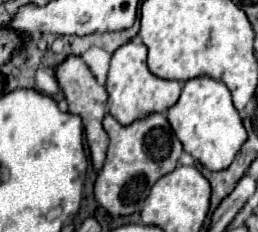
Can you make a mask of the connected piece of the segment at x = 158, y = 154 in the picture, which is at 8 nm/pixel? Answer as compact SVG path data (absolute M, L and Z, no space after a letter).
M110 114L104 118L104 130L108 132L110 146L102 172L94 184L96 202L112 216L130 216L138 212L158 178L172 172L178 166L182 144L172 132L164 114L150 114L144 120L136 120L130 126L120 126Z

